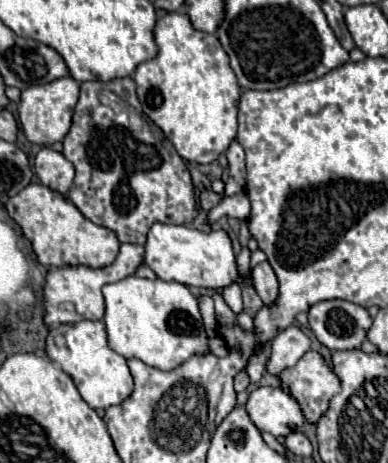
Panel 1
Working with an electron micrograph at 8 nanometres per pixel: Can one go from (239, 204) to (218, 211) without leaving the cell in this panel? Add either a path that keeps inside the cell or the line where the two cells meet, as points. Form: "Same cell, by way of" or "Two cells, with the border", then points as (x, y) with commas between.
Same cell, by way of (229, 204)

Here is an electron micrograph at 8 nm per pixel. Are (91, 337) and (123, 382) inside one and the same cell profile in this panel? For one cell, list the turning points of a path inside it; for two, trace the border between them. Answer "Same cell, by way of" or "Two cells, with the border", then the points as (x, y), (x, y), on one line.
Same cell, by way of (97, 359)

